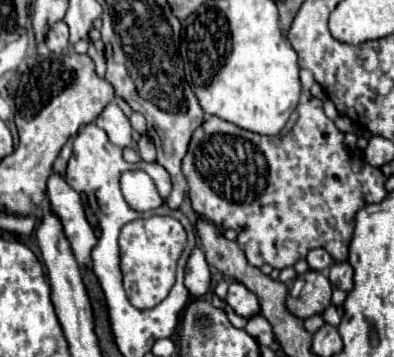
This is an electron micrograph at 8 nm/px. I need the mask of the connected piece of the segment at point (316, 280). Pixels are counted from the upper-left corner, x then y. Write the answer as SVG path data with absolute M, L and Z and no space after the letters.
M307 271L305 275L301 275L301 279L305 281L305 287L297 299L287 297L287 309L299 319L323 313L331 305L329 279L319 271Z

